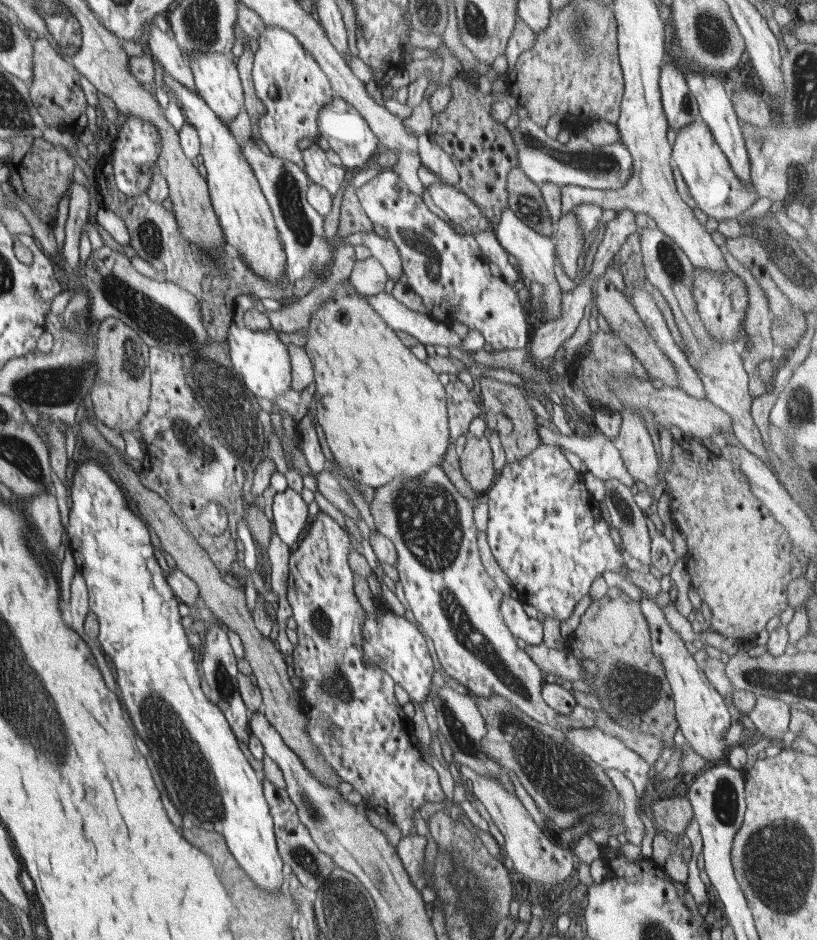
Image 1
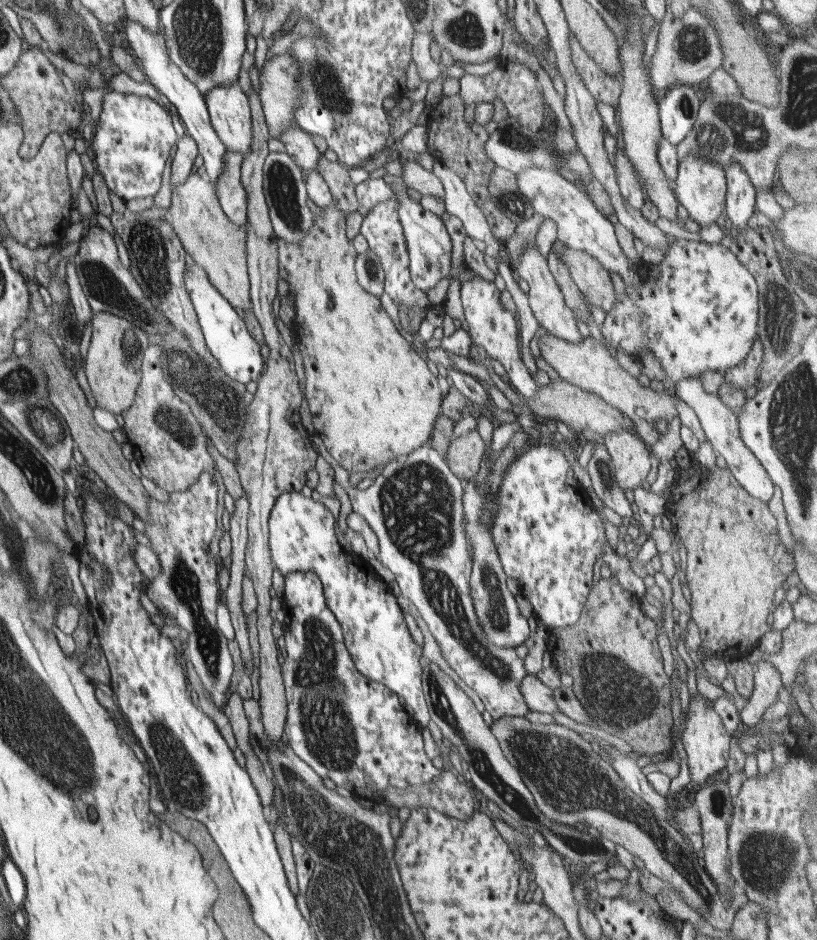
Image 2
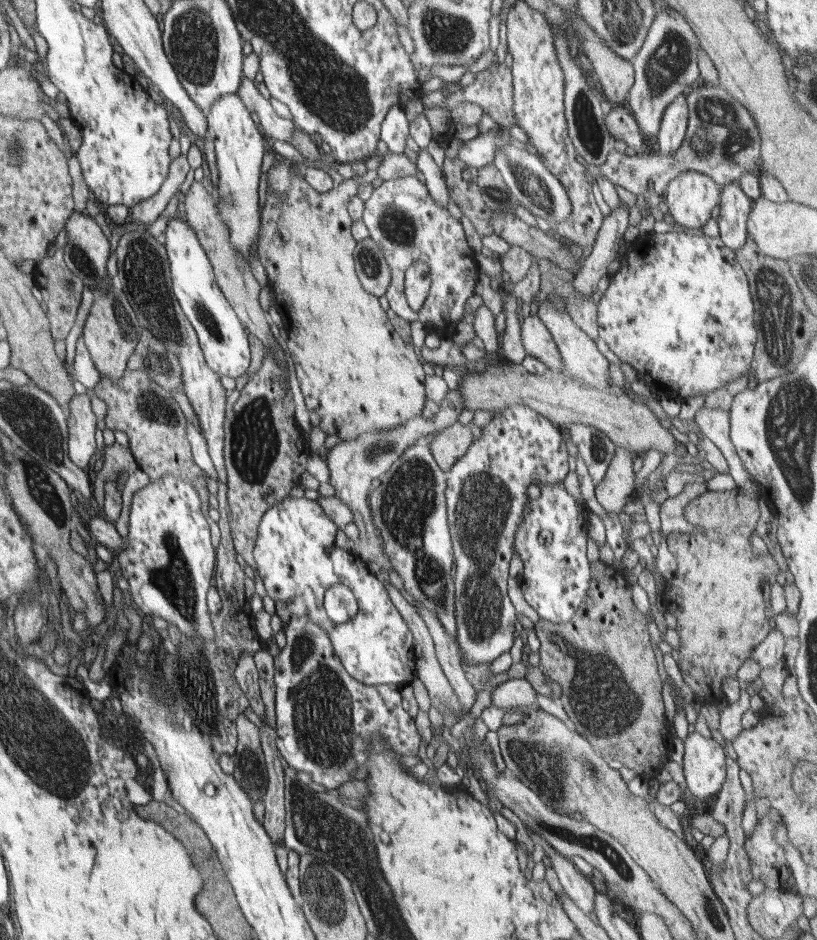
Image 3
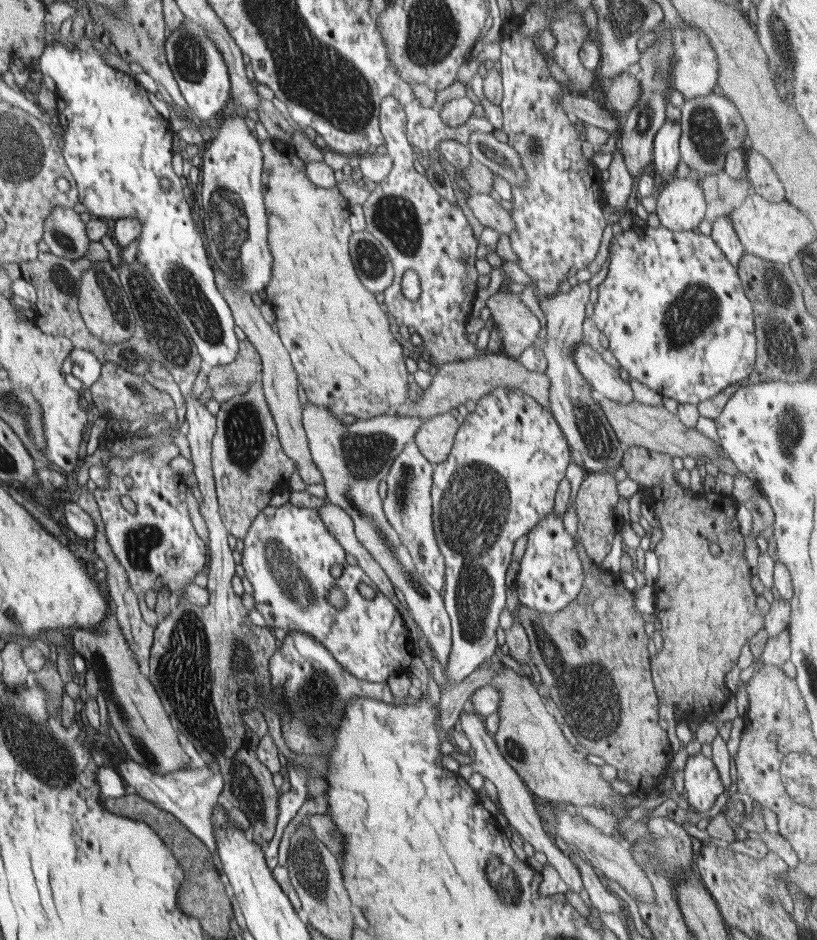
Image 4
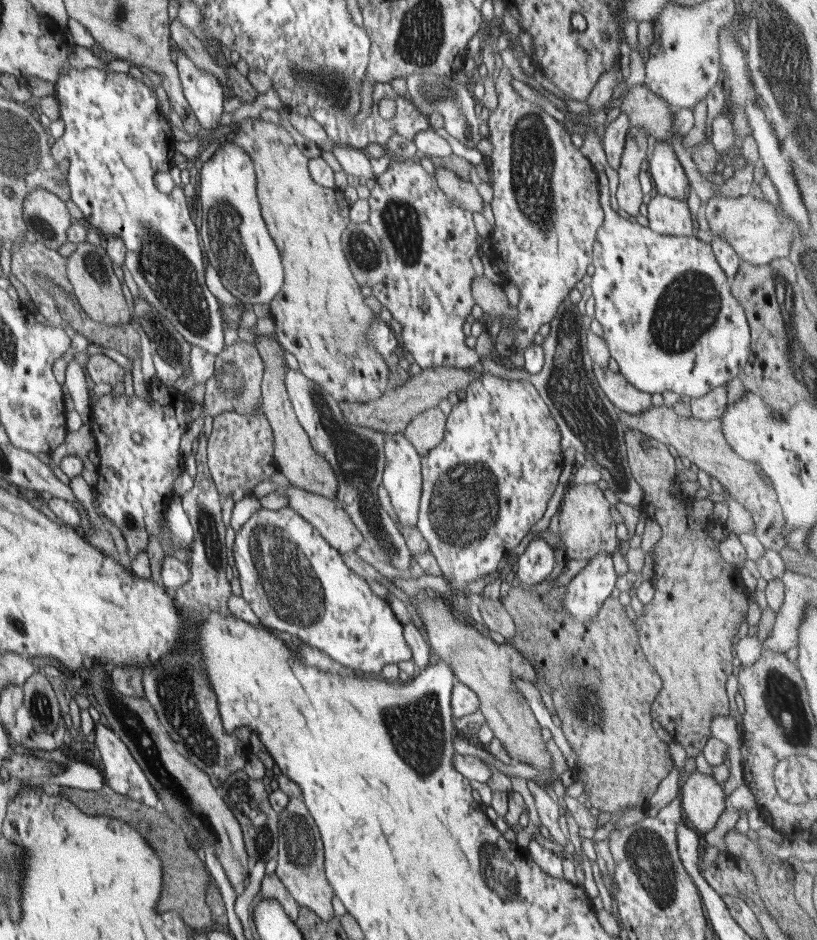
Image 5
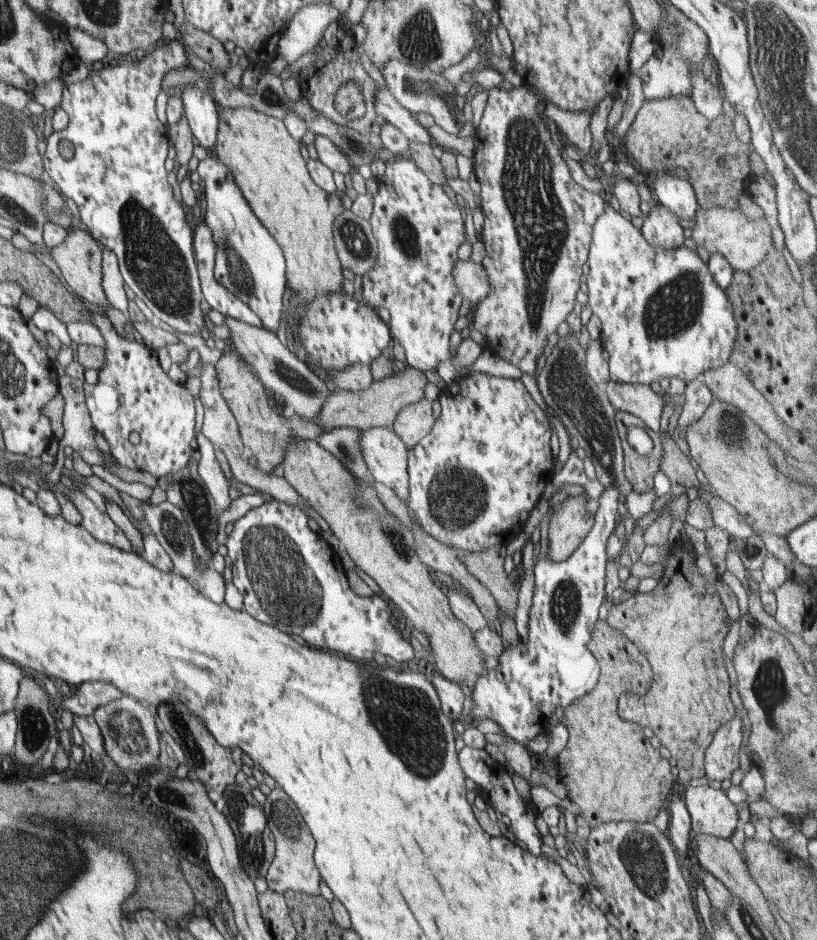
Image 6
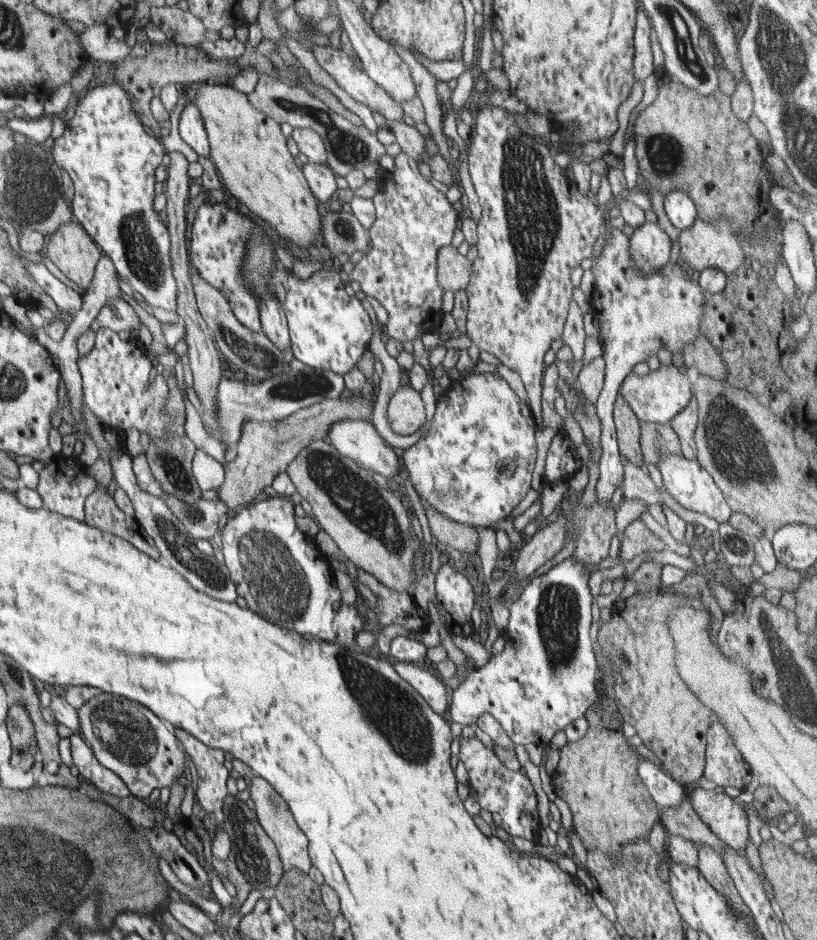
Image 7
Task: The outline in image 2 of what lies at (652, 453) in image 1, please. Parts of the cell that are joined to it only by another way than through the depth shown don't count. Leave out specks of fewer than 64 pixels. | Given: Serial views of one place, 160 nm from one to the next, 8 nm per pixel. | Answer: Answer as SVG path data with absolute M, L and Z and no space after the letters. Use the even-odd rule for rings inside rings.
M620 430L603 438L613 461L614 478L620 490L625 494L642 486L652 470L651 449L646 447L635 430Z

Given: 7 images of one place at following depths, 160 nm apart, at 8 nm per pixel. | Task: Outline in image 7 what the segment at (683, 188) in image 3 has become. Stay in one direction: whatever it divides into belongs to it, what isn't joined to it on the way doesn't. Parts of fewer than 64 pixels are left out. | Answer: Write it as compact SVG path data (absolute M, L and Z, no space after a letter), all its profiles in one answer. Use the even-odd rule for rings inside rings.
M645 222L629 240L633 267L639 273L647 275L669 262L672 240L657 222Z

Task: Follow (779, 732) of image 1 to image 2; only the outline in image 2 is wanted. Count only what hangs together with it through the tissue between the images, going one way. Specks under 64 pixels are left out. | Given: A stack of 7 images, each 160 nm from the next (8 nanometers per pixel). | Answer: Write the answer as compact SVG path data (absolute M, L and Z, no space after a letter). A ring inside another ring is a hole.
M769 661L754 664L755 687L748 703L739 712L743 728L752 728L760 722L766 708L779 703L778 692L782 689L781 673Z

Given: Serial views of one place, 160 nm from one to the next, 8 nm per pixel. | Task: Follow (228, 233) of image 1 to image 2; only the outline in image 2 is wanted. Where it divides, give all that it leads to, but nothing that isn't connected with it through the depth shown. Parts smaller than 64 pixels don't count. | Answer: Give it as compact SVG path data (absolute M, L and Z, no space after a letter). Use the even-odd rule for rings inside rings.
M128 18L124 19L124 22L126 22L124 34L134 50L134 56L140 60L140 64L143 64L141 70L147 76L147 80L151 81L152 85L158 89L162 99L175 106L178 115L182 118L182 122L184 122L186 134L196 141L199 154L202 156L202 160L204 160L203 165L209 177L208 181L213 185L217 184L228 150L212 126L205 98L200 94L198 88L182 74L178 66L171 61L161 29L150 31L150 29L142 27L140 23L134 23L134 20Z

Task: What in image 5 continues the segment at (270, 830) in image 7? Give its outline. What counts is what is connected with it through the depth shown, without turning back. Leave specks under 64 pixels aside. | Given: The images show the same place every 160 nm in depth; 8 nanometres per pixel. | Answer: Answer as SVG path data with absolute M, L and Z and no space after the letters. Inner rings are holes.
M290 797L286 810L278 813L278 820L279 853L276 858L278 865L275 873L300 907L306 906L320 919L330 922L335 916L332 907L332 896L335 894L325 875L325 852L317 824L311 817L304 801L296 797Z

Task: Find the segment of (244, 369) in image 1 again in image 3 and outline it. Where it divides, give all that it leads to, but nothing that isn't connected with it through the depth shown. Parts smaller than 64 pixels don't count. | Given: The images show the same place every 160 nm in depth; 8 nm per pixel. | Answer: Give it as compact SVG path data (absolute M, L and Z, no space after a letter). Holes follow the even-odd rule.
M182 214L168 221L163 234L170 261L172 290L186 318L197 332L206 364L216 374L238 378L247 372L251 361L249 338L236 311L217 285L211 262L194 230Z

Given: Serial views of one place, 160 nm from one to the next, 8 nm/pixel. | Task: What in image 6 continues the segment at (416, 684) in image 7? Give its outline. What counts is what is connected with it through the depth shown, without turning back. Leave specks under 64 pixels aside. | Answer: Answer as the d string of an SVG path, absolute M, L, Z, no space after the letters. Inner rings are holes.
M432 672L427 673L437 690L439 699L441 700L442 712L446 714L452 721L458 720L462 711L467 708L468 701L458 683L452 682L440 674L433 675Z

